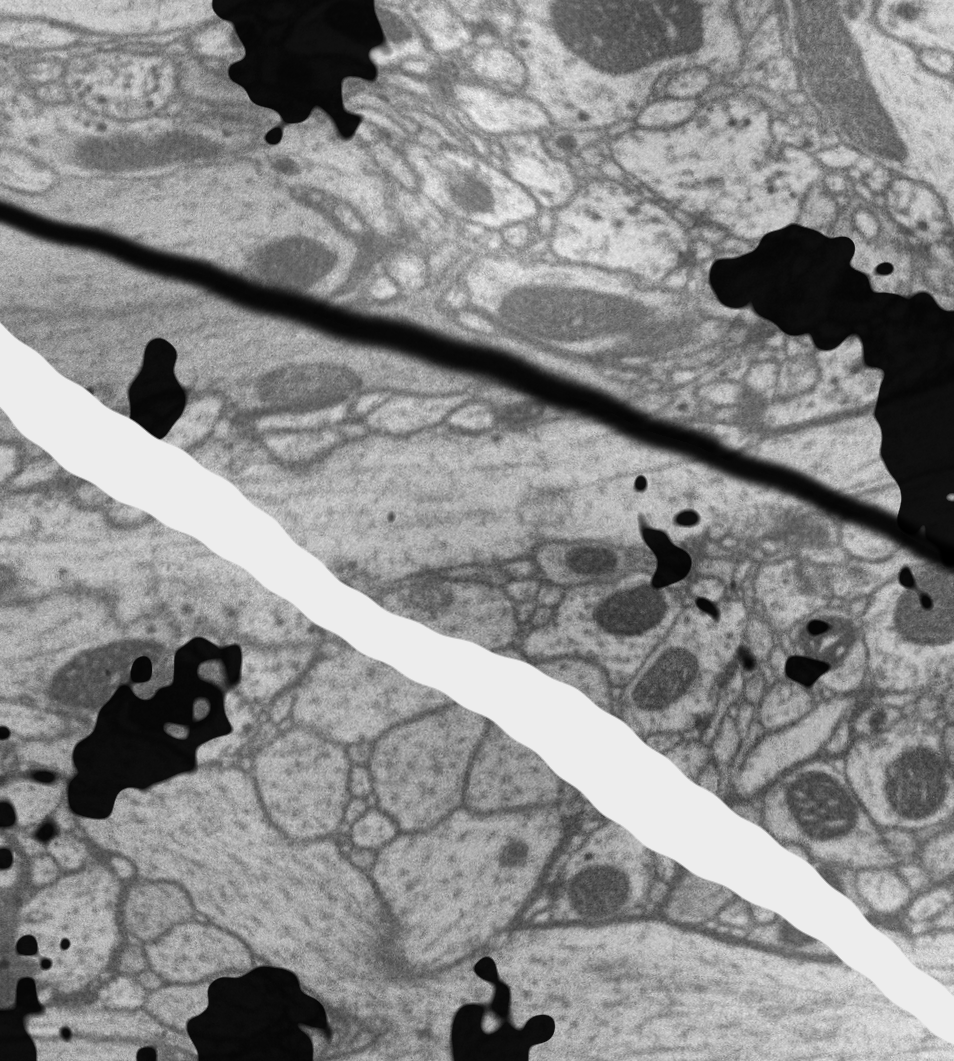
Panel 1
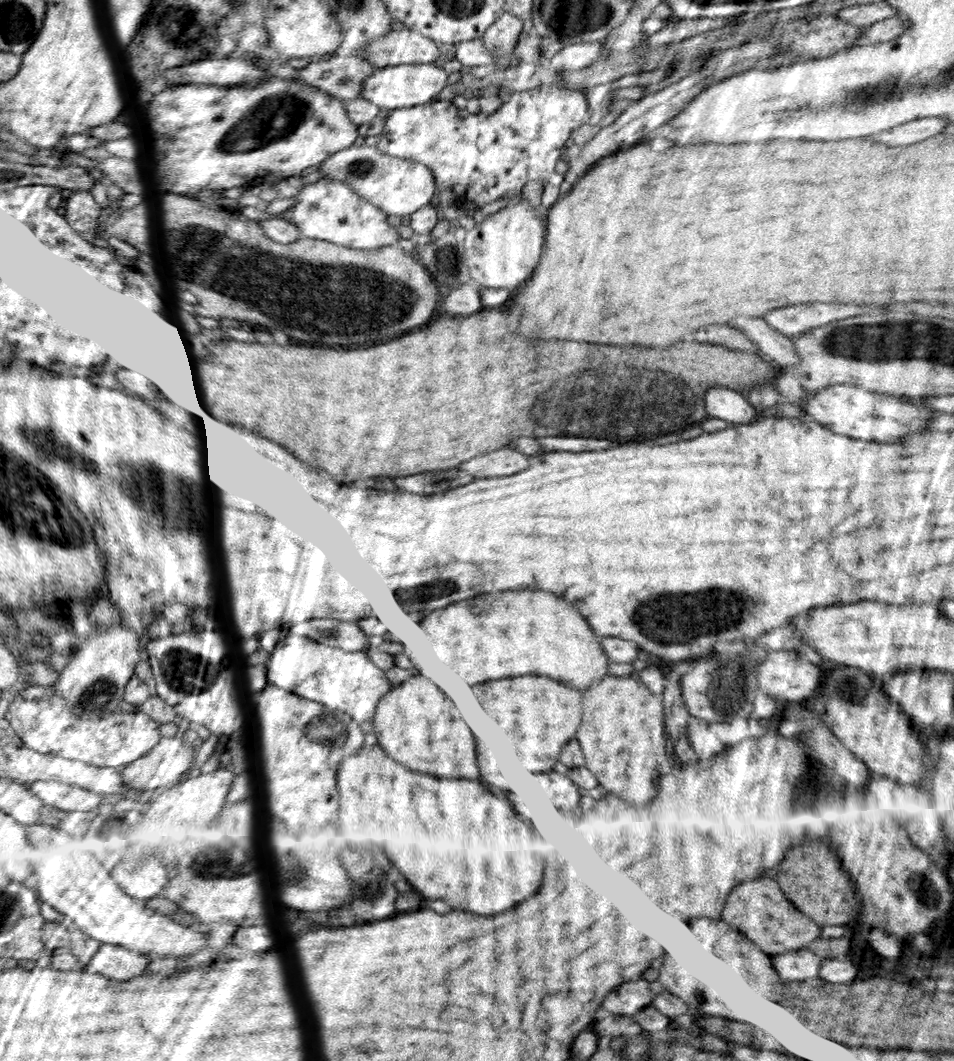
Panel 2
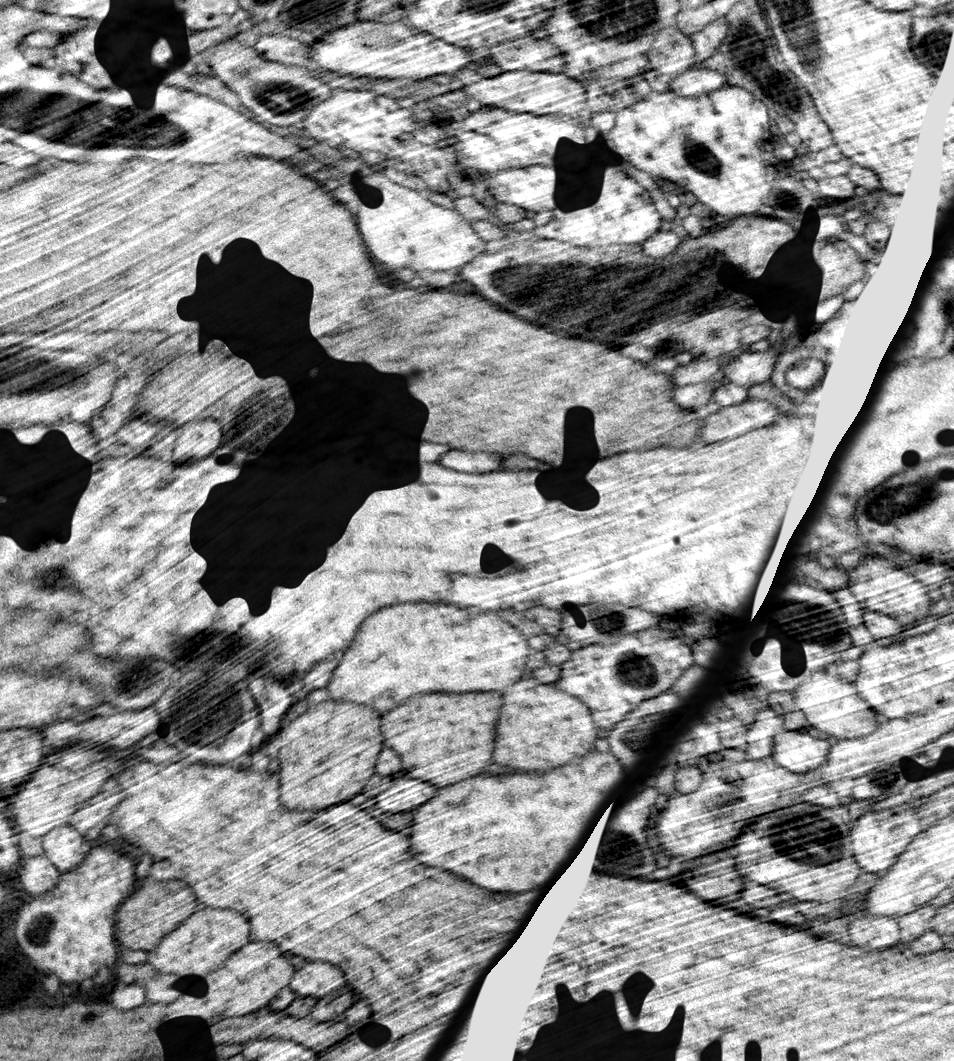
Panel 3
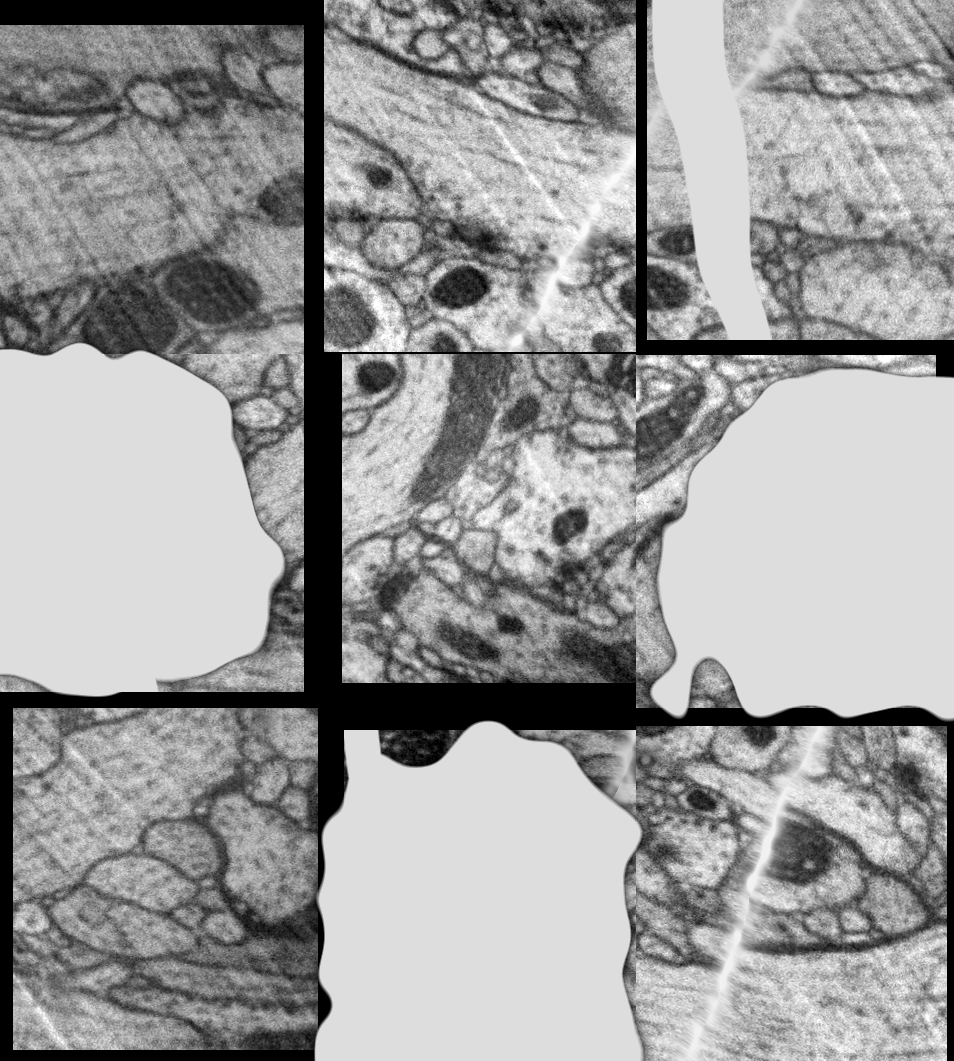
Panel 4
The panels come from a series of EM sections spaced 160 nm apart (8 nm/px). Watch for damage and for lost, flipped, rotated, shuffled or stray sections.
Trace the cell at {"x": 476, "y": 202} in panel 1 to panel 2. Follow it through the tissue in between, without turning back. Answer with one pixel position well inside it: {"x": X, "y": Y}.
{"x": 403, "y": 187}

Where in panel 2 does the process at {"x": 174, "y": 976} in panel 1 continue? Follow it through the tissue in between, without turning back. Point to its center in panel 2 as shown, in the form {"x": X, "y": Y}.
{"x": 762, "y": 912}

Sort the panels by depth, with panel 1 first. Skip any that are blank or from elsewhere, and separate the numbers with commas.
1, 4, 3, 2

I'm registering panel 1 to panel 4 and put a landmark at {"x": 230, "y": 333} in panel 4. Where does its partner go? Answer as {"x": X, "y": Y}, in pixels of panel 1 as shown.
{"x": 85, "y": 717}

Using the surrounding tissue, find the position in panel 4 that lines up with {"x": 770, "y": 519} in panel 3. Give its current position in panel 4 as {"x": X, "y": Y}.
{"x": 492, "y": 173}

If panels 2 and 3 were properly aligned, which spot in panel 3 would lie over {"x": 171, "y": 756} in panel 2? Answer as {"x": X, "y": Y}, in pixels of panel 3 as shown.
{"x": 841, "y": 710}

